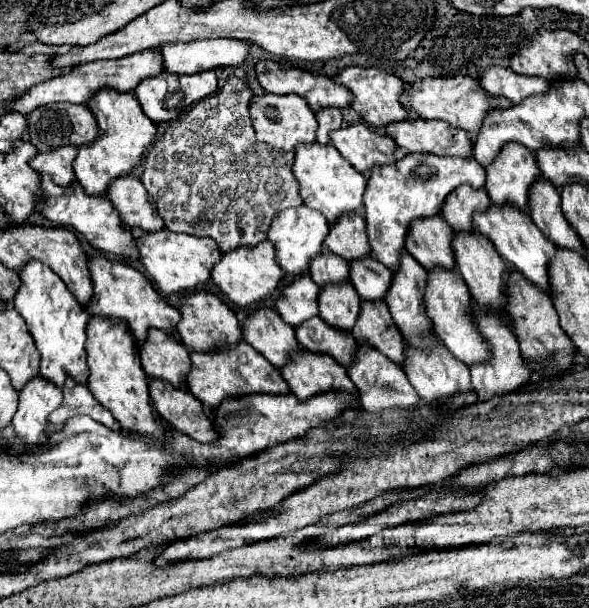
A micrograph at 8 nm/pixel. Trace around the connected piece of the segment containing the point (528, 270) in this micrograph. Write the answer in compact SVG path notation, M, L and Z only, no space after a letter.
M490 206L486 214L474 214L474 226L486 234L492 244L496 246L498 254L518 272L522 272L530 282L550 292L548 284L548 262L554 256L556 248L554 244L538 230L538 226L532 222L528 214L522 214L522 210L514 210L514 206Z

